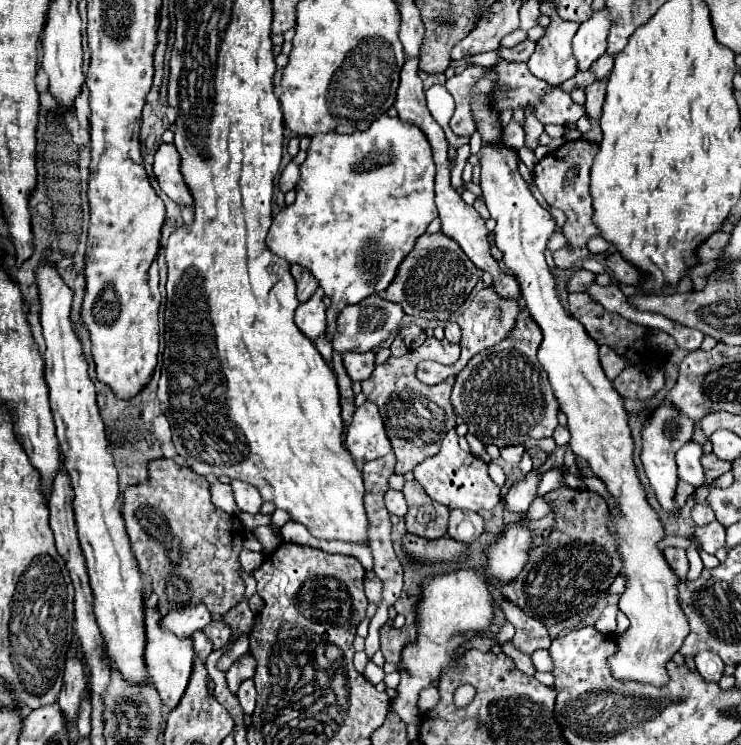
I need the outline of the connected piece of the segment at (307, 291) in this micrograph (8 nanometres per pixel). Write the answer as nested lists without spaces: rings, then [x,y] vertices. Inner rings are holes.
[[[291,265],[291,275],[297,283],[297,299],[307,301],[315,293],[317,281],[313,279],[313,275],[309,275],[309,271],[305,271],[303,267],[297,267],[297,265]]]

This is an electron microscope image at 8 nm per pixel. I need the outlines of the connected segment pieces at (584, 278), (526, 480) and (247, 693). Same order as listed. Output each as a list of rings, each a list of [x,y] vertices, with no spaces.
[[[579,269],[575,271],[569,279],[567,279],[567,291],[583,291],[589,283],[593,283],[595,275],[591,271],[585,271],[585,269]]]
[[[533,469],[527,477],[523,477],[519,483],[515,483],[507,497],[505,497],[505,503],[507,507],[517,513],[519,517],[523,517],[531,505],[531,501],[535,499],[535,491],[537,491],[537,485],[539,485],[539,479],[537,479],[537,469]]]
[[[247,679],[241,683],[239,691],[237,691],[237,699],[245,711],[245,715],[251,715],[253,709],[255,709],[255,687],[253,687],[253,681]]]

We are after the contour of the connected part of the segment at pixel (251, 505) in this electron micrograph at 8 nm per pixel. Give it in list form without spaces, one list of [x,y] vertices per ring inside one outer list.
[[[231,481],[231,487],[233,487],[233,493],[235,493],[237,507],[245,513],[257,515],[261,505],[263,505],[263,499],[261,499],[261,495],[257,495],[257,489],[249,487],[247,483],[241,483],[241,481]]]

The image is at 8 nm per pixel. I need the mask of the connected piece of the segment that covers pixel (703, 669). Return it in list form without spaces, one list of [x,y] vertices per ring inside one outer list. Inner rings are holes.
[[[701,651],[701,655],[695,655],[695,665],[701,677],[707,681],[719,681],[725,667],[721,657],[713,651]]]

